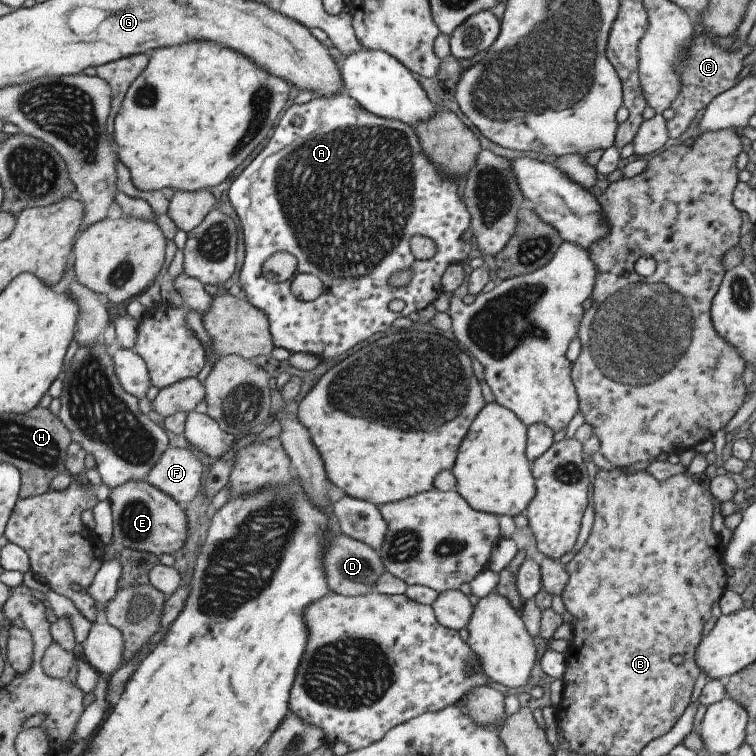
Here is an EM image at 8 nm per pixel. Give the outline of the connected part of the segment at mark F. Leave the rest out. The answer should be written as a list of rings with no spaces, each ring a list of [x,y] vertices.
[[[168,447],[145,474],[145,480],[184,507],[201,489],[205,467],[201,454],[193,448]]]

